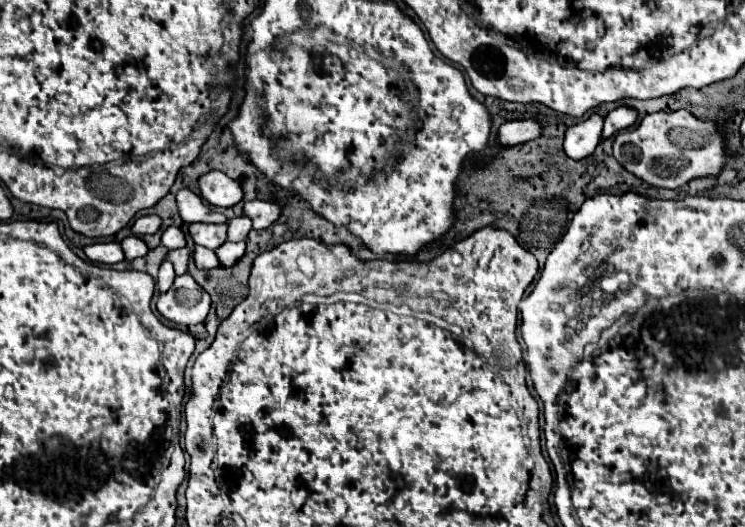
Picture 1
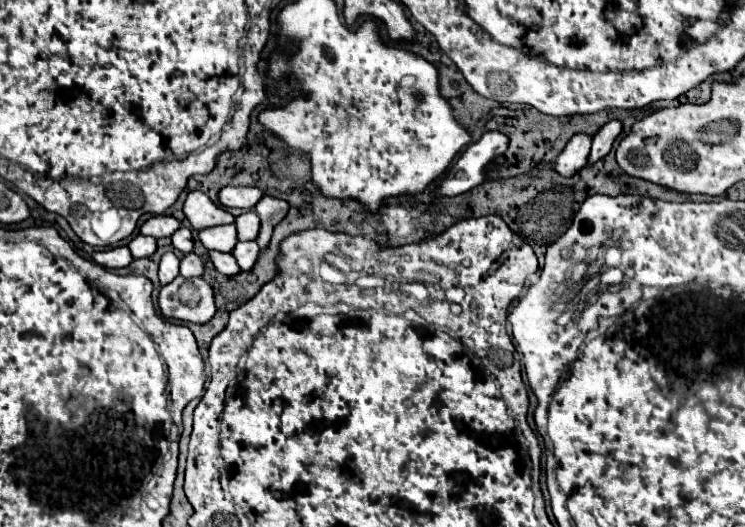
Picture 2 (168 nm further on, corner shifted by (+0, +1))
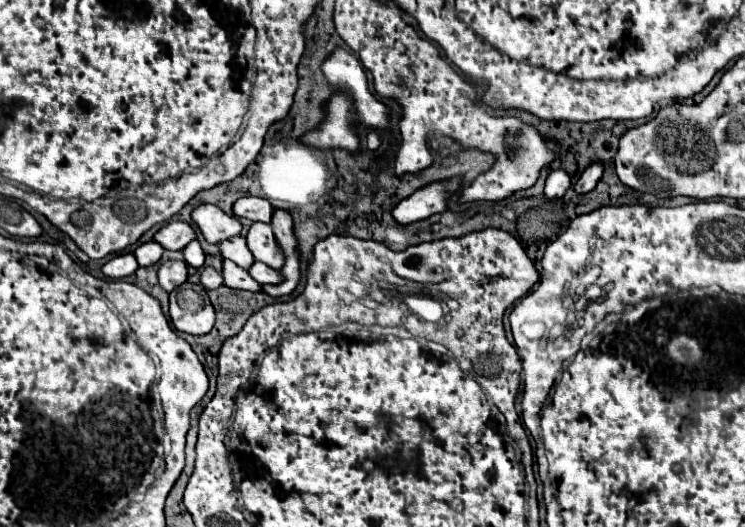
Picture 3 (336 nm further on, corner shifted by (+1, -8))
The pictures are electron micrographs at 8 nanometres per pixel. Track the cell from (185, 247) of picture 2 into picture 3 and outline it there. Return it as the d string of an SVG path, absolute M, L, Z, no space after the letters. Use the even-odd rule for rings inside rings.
M196 239L182 249L182 255L184 255L184 261L188 265L196 267L196 269L200 269L202 263L204 263L204 251L202 251L202 247L200 247L200 243Z

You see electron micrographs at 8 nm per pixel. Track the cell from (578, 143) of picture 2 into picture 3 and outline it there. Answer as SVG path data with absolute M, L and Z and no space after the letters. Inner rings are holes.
M556 169L556 171L550 171L548 179L546 179L546 189L544 189L544 195L548 199L558 199L558 197L564 197L564 193L572 187L572 181L570 181L570 175L564 171L564 169Z

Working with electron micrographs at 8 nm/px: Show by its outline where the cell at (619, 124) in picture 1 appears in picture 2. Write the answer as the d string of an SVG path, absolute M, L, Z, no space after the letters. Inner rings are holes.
M611 120L609 124L605 124L595 136L593 136L593 146L591 146L591 154L589 154L589 160L587 164L595 164L597 160L601 160L603 156L609 154L611 146L613 146L613 140L619 136L621 132L621 124L617 120Z

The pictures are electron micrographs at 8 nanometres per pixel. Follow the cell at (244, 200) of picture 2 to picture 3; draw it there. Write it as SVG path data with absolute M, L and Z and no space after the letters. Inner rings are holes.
M242 197L232 205L232 211L236 217L246 217L250 221L268 223L274 207L262 197Z

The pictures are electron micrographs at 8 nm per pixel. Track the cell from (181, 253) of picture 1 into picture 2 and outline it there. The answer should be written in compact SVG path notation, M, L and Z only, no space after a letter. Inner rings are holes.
M193 252L187 254L183 260L181 260L181 276L185 278L195 278L195 276L203 276L203 262L199 256L195 256Z

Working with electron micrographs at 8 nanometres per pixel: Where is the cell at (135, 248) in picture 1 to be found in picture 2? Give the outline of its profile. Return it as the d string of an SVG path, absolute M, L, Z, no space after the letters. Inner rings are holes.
M139 234L129 242L129 250L131 250L133 258L149 258L157 250L157 240L151 236Z

